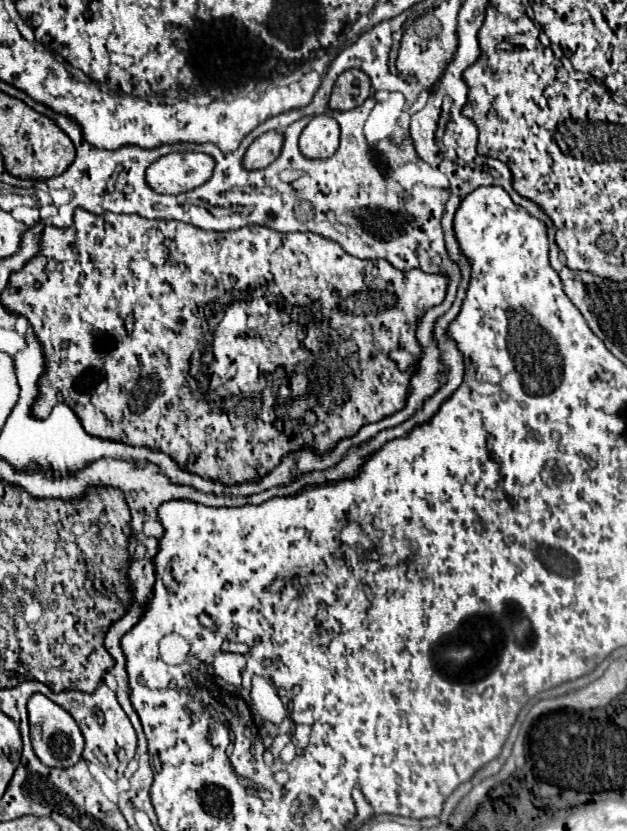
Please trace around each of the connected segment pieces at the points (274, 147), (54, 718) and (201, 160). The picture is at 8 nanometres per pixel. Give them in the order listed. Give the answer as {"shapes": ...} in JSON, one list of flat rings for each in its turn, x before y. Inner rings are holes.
{"shapes":[[[266,132,260,138,256,138,250,148,244,154,244,168,246,170,258,170,258,168,266,168,270,162,274,162,280,154,282,148,282,140,280,140,280,132]],[[34,694,28,700,28,716,30,716,32,746,36,756,42,760,42,764,52,768,70,768,80,760,84,748,84,736,78,724,74,722,74,718,64,708,60,708,42,694]],[[174,152,150,164,146,182,158,194,182,194,204,184,212,168,212,158,202,152]]]}

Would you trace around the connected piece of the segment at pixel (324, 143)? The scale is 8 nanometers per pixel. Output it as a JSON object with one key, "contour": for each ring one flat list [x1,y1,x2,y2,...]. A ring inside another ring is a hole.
{"contour":[[314,116,300,134,300,152,310,160,330,158,338,150,338,136,340,128,332,116]]}

